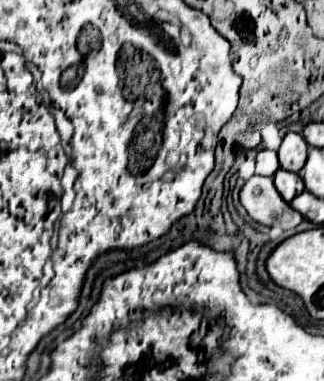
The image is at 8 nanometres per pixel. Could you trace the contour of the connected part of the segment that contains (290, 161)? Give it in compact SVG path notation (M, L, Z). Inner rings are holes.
M288 132L278 150L280 168L284 168L288 172L300 172L302 166L306 164L306 150L308 150L306 140L300 134Z

